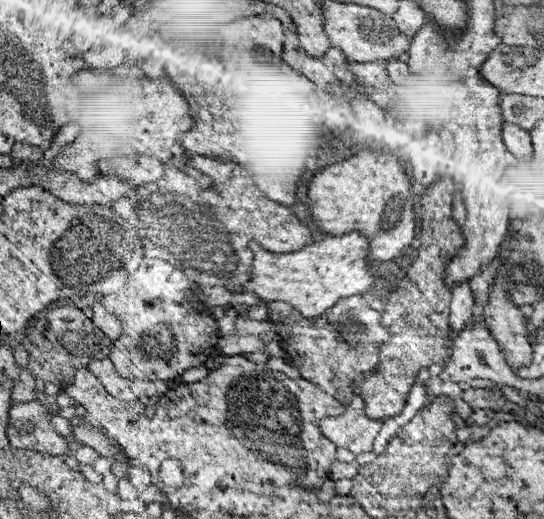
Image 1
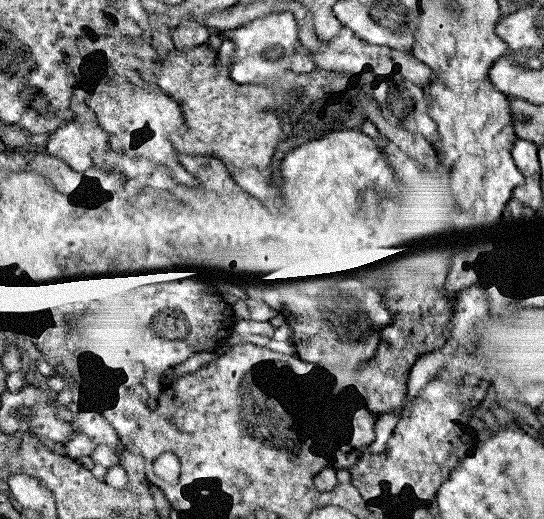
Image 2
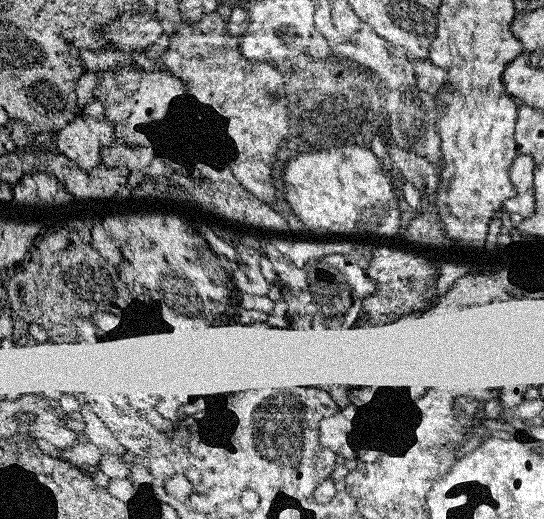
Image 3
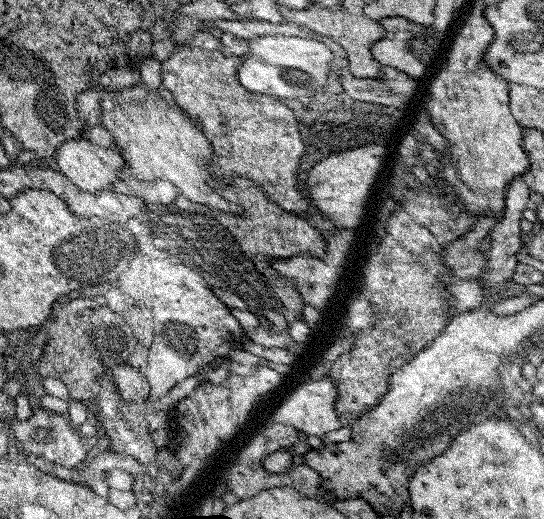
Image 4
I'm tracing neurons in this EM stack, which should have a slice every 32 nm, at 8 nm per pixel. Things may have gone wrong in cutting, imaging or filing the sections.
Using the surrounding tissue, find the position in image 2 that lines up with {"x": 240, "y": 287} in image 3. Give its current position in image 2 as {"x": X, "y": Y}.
{"x": 236, "y": 314}

